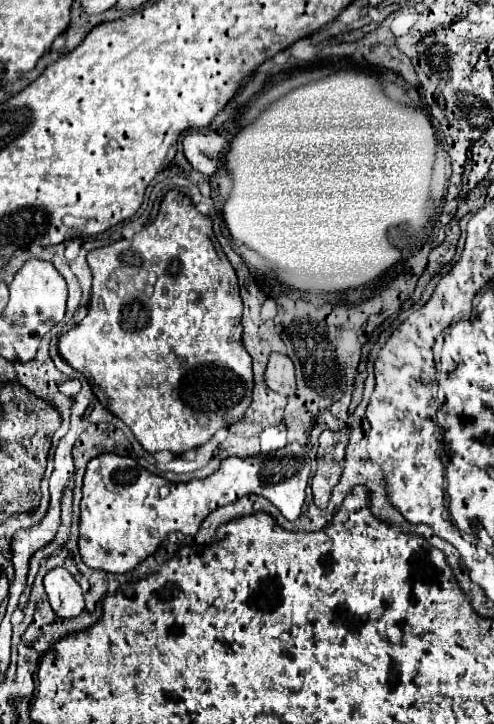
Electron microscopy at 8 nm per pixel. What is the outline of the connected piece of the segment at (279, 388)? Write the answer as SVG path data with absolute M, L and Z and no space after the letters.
M272 354L270 356L264 378L266 378L268 388L282 394L282 396L292 396L292 390L296 390L294 364L284 354Z

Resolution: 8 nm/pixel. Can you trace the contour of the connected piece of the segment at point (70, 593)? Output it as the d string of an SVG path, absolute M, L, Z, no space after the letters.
M54 568L44 576L44 588L50 600L52 610L58 618L70 620L86 610L86 602L80 590L80 584L72 578L66 568Z

